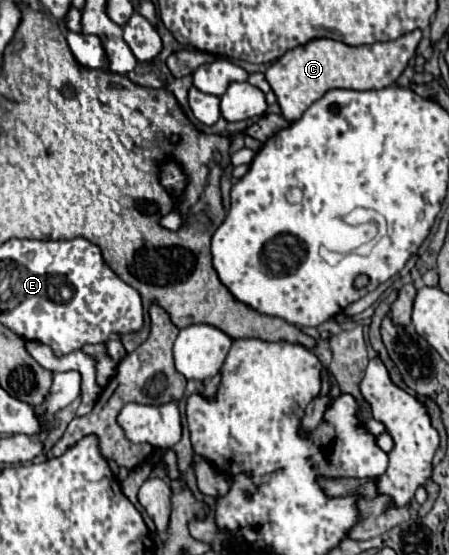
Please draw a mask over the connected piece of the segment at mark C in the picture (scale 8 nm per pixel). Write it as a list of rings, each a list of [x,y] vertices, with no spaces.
[[[413,30],[391,42],[375,42],[363,46],[347,46],[345,42],[317,38],[307,46],[297,46],[289,50],[283,58],[275,60],[265,78],[271,84],[271,90],[277,96],[281,112],[285,120],[295,122],[303,116],[303,112],[319,100],[327,90],[347,88],[347,90],[377,90],[395,84],[395,80],[405,70],[409,58],[415,54],[415,48],[421,40],[421,30]]]

